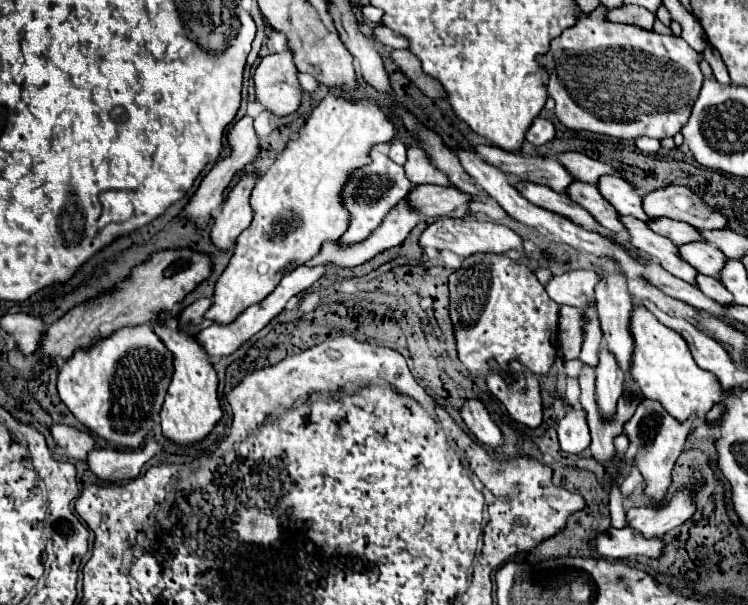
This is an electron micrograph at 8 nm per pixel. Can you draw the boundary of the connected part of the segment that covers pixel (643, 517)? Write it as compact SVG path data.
M693 471L691 485L679 487L667 503L641 505L629 509L627 511L629 527L641 531L645 537L657 537L683 525L697 511L695 495L703 485L705 485L705 477L699 471Z

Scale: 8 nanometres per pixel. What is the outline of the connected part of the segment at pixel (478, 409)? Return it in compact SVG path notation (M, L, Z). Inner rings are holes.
M467 399L461 407L461 417L467 425L467 429L483 443L483 445L491 445L491 447L499 447L503 445L503 435L501 429L493 423L489 411L485 409L485 405L479 399Z

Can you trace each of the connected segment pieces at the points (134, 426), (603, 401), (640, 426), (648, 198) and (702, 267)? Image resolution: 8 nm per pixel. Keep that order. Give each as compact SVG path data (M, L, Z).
M123 327L123 331L115 331L115 335L99 339L87 349L75 351L69 359L63 361L57 377L57 389L61 401L69 407L69 411L93 433L115 447L137 449L143 445L147 433L153 427L153 419L161 411L161 403L165 399L173 357L169 349L161 343L161 339L151 331L151 327Z
M607 347L599 349L599 363L597 363L597 403L603 417L611 419L615 415L617 399L623 393L623 371L615 363L615 355L607 351Z
M643 399L639 403L635 415L625 423L625 433L629 435L629 441L633 441L639 447L639 451L635 455L635 465L639 467L641 475L645 477L645 483L647 483L645 493L649 497L653 497L651 499L653 503L661 503L667 493L667 487L671 483L673 465L683 451L683 445L691 431L691 425L693 423L675 421L675 417L671 417L671 415L667 415L667 411L663 411L663 405L651 401L651 399Z
M679 185L651 191L643 197L643 209L649 217L669 217L685 221L699 231L729 227L727 215L723 215L717 207L709 207L699 195Z
M687 243L679 247L681 257L689 261L699 273L719 279L719 269L723 269L723 263L727 263L727 257L717 247L711 247L711 243Z

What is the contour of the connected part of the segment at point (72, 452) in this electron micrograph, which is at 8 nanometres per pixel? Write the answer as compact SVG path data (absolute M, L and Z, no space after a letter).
M55 423L51 427L51 435L57 441L57 445L63 445L67 457L73 457L79 461L87 461L89 451L95 447L95 439L89 431L81 431L71 425Z

